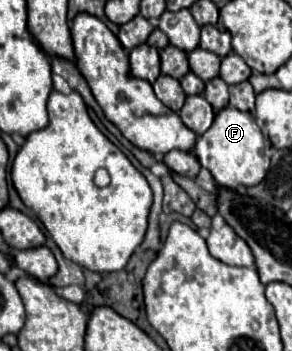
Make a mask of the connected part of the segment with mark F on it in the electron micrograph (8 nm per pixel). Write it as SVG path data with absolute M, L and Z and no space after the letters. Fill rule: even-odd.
M224 107L214 117L214 127L200 135L194 153L204 169L208 169L218 185L224 187L238 187L238 185L258 185L268 174L270 158L265 156L266 138L250 113L238 111L234 107Z

